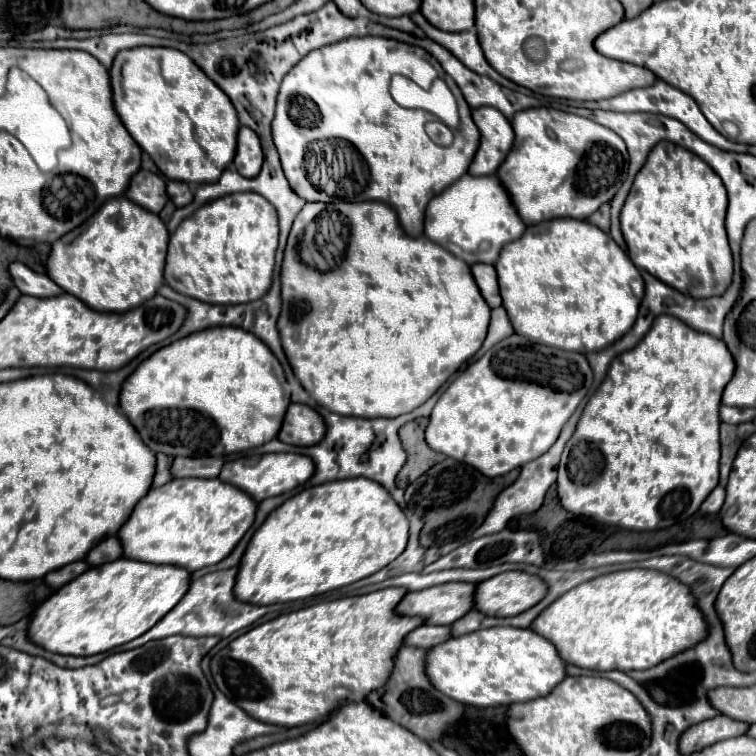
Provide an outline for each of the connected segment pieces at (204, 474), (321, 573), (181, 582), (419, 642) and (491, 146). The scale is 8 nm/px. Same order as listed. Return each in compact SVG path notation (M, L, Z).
M175 458L173 476L197 476L197 478L217 478L223 466L223 458Z
M369 478L335 480L305 488L269 514L263 526L253 534L235 582L235 596L251 604L277 604L317 596L365 576L379 572L393 562L407 546L409 522L389 492Z
M119 558L111 564L93 566L75 578L71 584L63 586L51 594L33 614L31 618L31 640L39 642L49 652L63 656L91 656L99 652L107 652L115 646L121 646L141 634L145 634L151 626L155 626L189 590L191 574L181 566L171 564L147 564L131 558Z
M423 624L423 626L413 630L405 638L405 644L429 650L429 648L441 644L441 642L447 642L447 638L451 638L451 628L449 626L429 626L429 624Z
M491 106L475 108L471 114L481 132L481 144L469 166L469 174L495 174L499 162L503 162L507 150L511 150L511 142L515 138L511 124L503 114L499 114L499 110Z

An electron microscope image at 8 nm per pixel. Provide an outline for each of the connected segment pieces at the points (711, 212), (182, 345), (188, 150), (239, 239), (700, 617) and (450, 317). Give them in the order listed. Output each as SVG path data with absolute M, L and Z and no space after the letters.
M663 140L653 146L643 170L633 180L621 210L621 232L637 268L655 274L683 294L695 286L699 292L689 296L709 298L723 294L733 276L733 256L723 226L725 212L727 190L721 178L683 146Z
M217 326L163 346L125 380L119 406L153 452L221 456L273 440L289 408L289 382L271 350L243 328Z
M163 46L121 50L109 76L121 122L169 180L205 184L219 178L235 156L237 112L227 94L187 54Z
M235 192L207 202L171 234L165 282L177 292L209 304L259 300L271 286L277 236L277 212L255 192Z
M621 570L603 574L591 582L583 582L571 588L549 608L545 608L531 626L537 634L541 632L551 640L569 664L589 668L589 670L647 670L663 660L685 652L707 638L707 618L699 610L689 586L671 578L669 574L657 570Z
M307 202L301 208L297 218L293 220L287 248L285 248L285 258L283 258L283 266L281 266L283 308L281 308L281 316L279 316L279 334L281 334L281 344L287 354L287 360L293 368L297 380L301 382L301 386L309 392L309 396L317 404L325 406L327 410L335 410L335 414L351 414L351 416L359 416L359 418L379 418L379 416L393 418L399 414L407 414L407 412L419 408L427 398L431 398L449 380L449 376L453 372L457 372L457 368L463 362L467 362L481 348L481 344L487 336L491 308L487 306L487 302L483 302L483 296L479 294L479 288L475 286L475 280L471 278L469 264L465 264L461 258L455 258L451 252L443 250L439 244L431 242L427 236L411 238L411 236L403 234L399 220L395 218L395 210L391 210L391 206L387 206L383 202L339 202L337 210L349 220L349 242L347 242L345 258L339 262L337 268L327 270L327 272L319 272L317 268L303 264L295 252L297 236L303 234L305 226L309 226L319 216L319 212L323 208L325 208L323 202Z

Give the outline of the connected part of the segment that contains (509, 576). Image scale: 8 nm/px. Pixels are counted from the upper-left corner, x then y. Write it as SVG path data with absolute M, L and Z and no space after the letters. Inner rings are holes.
M503 572L481 584L475 592L475 610L485 616L517 616L547 594L547 584L527 572Z

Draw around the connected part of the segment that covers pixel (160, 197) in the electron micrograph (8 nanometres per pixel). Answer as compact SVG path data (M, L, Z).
M139 170L135 174L125 196L129 200L133 200L135 204L143 206L145 210L151 210L151 212L161 212L161 208L167 202L163 178L149 172L149 170Z

